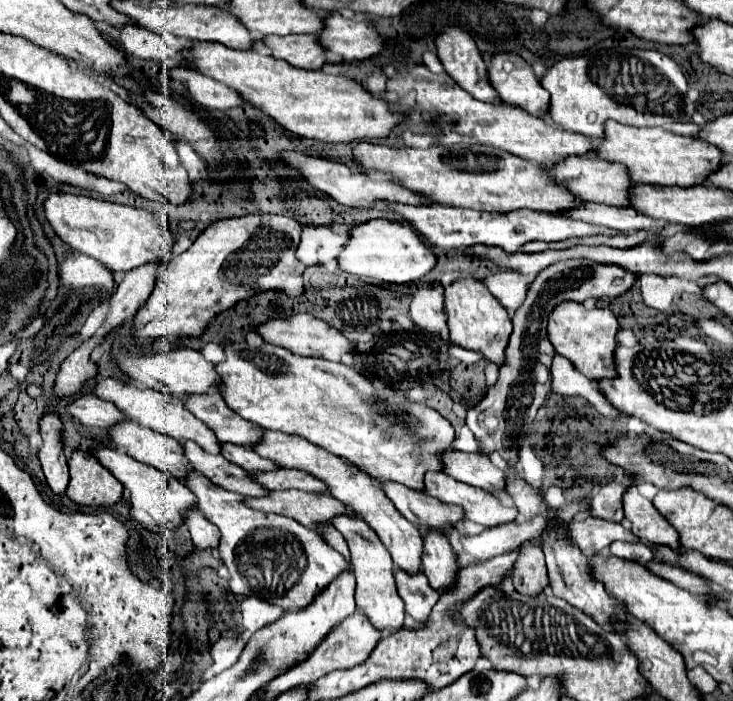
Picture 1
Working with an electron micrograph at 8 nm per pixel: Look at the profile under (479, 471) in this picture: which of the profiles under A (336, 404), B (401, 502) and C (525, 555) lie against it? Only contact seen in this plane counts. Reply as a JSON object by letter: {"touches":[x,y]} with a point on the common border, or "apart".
{"A":{"touches":[438,456]},"B":"apart","C":"apart"}

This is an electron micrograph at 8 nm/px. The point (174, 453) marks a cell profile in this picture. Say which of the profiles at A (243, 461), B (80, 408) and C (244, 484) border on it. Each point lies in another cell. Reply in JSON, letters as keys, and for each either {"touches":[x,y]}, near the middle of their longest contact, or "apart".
{"A":"apart","B":{"touches":[114,422]},"C":{"touches":[185,455]}}

